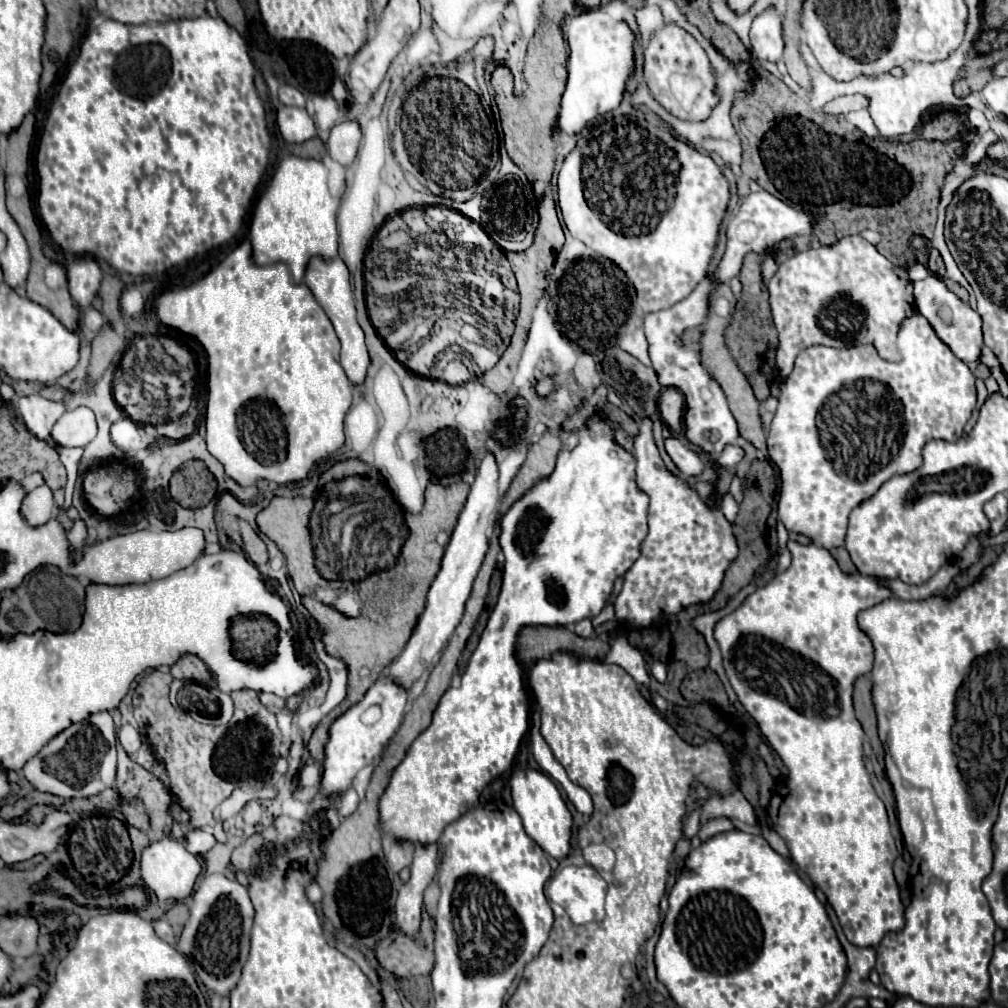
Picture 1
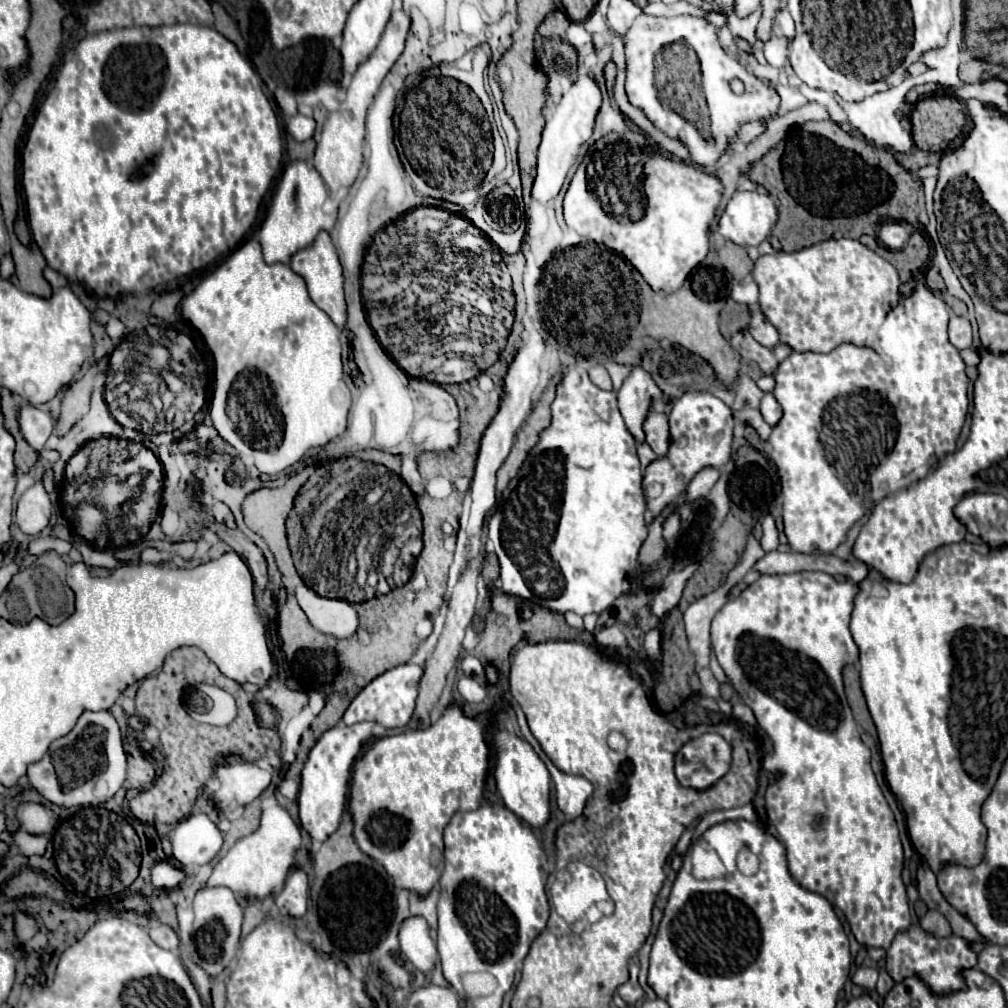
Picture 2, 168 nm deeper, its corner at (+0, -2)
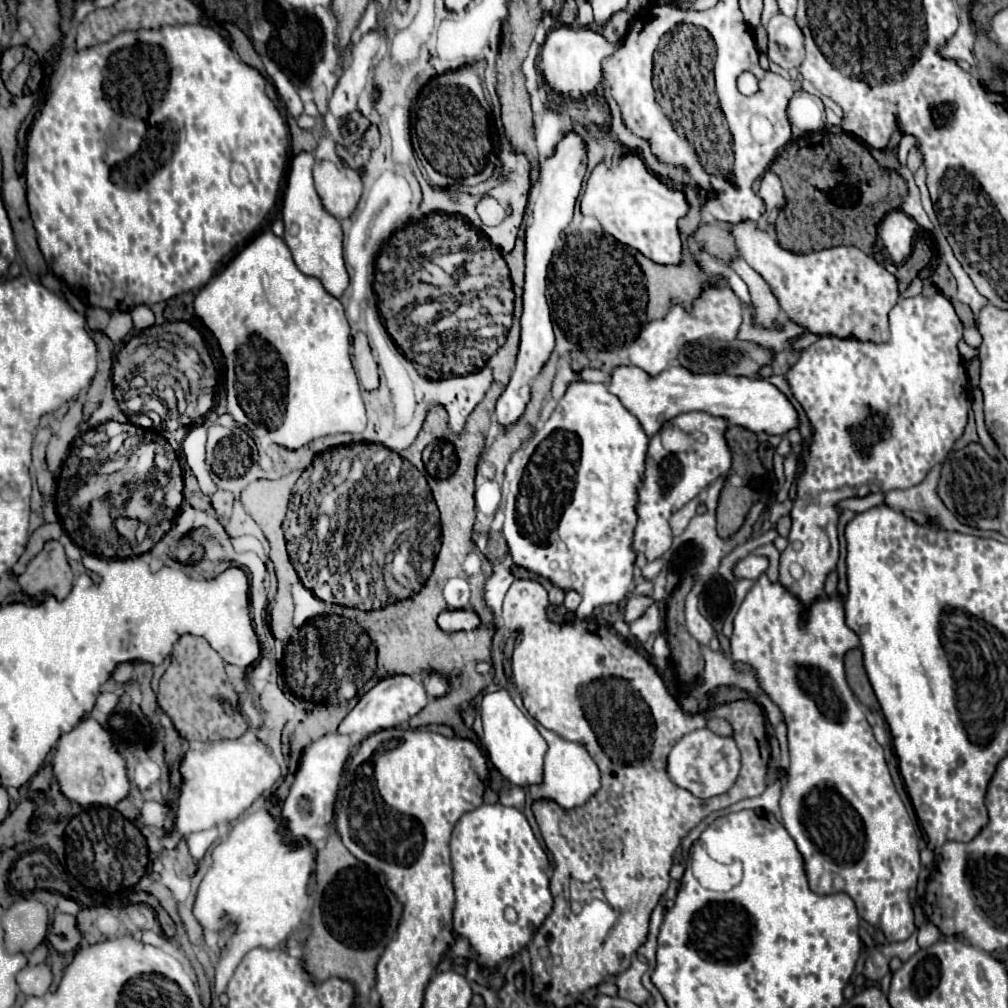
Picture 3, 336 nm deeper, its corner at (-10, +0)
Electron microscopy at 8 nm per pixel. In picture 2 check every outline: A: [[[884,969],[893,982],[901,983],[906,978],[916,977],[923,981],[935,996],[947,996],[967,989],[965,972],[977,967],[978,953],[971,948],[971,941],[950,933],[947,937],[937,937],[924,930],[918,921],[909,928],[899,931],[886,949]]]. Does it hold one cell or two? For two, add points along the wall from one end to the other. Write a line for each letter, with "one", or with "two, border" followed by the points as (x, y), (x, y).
A: one

